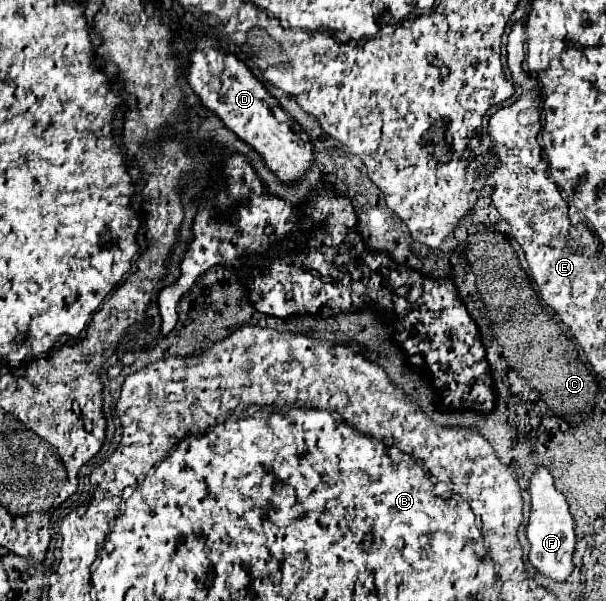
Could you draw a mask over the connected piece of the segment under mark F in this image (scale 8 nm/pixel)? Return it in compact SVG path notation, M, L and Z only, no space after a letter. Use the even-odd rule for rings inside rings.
M541 464L535 466L531 480L529 480L529 494L531 494L531 514L529 524L525 528L525 536L531 544L529 550L529 562L545 576L563 582L573 572L571 554L575 548L575 532L573 532L573 518L569 514L569 506L565 502L565 496L553 486L553 476L549 470Z

